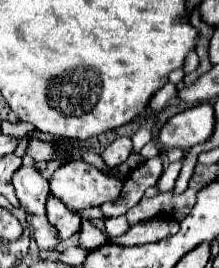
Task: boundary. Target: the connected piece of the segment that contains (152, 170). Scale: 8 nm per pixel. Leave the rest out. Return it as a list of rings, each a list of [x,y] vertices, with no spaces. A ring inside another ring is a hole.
[[[147,159],[143,163],[143,167],[137,167],[135,171],[131,171],[131,175],[125,179],[125,187],[123,187],[123,195],[117,201],[111,203],[103,203],[101,211],[105,217],[119,217],[125,215],[131,207],[135,207],[143,193],[153,187],[159,177],[163,173],[163,161],[159,159]]]

